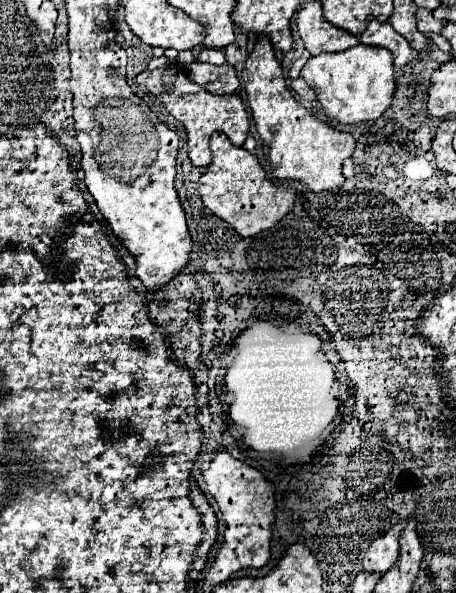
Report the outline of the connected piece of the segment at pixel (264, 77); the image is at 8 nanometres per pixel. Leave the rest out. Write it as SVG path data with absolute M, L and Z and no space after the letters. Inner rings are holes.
M261 36L253 54L243 68L243 82L247 102L271 164L271 174L277 180L303 182L313 192L335 190L345 182L341 174L343 162L355 152L355 138L341 132L327 122L317 120L305 106L301 106L287 90L281 64L275 58L273 46L267 36Z

